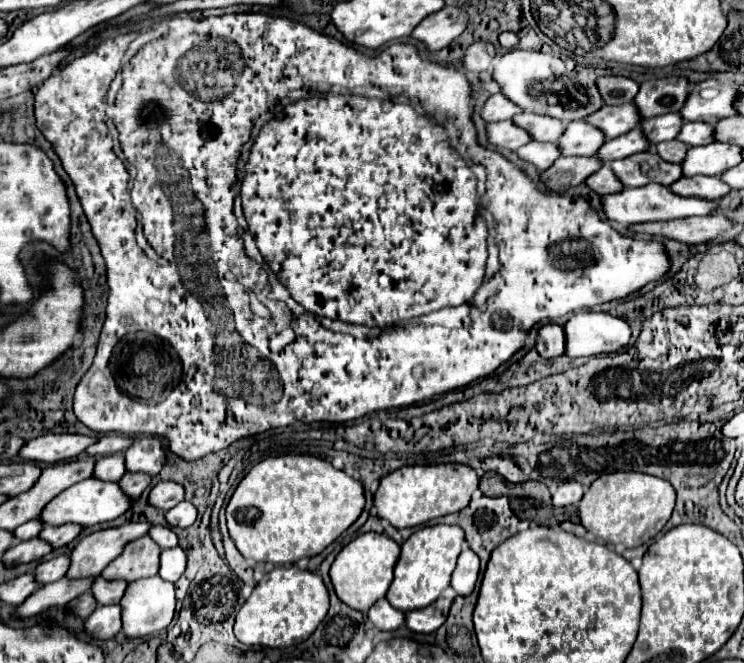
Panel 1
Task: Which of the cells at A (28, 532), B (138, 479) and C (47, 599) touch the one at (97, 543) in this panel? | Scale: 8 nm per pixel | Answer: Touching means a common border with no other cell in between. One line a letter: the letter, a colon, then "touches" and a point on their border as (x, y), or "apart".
A: apart
B: apart
C: touches (78, 578)

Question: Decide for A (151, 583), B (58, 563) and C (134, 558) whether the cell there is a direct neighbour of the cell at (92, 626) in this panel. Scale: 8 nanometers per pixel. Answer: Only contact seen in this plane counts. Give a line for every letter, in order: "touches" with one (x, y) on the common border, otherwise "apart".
A: touches (121, 616)
B: apart
C: apart

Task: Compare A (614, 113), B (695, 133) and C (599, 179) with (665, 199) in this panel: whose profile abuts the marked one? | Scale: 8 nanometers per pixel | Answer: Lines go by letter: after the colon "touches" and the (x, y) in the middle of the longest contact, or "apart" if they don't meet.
A: apart
B: apart
C: touches (613, 193)

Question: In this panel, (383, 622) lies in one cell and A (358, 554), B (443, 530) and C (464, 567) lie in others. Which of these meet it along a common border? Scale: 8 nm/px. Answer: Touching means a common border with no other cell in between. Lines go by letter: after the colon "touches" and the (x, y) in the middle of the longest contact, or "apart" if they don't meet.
A: touches (374, 603)
B: touches (392, 606)
C: apart

